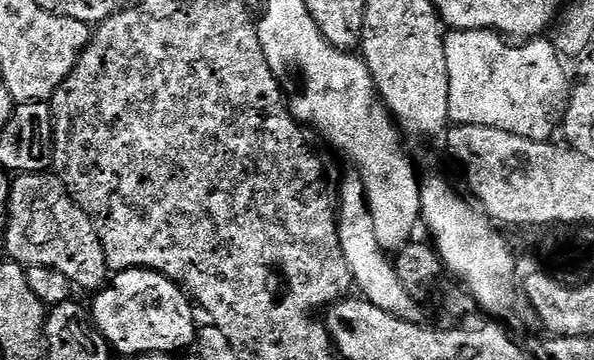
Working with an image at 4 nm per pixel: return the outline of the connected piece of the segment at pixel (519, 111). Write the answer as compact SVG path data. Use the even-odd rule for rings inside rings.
M481 29L450 30L447 35L441 47L443 63L441 57L440 60L445 78L447 113L451 119L450 122L456 126L495 128L501 132L509 132L515 136L527 138L540 136L547 113L547 105L555 91L550 75L558 72L550 40L541 37L522 43L508 43L496 32Z

